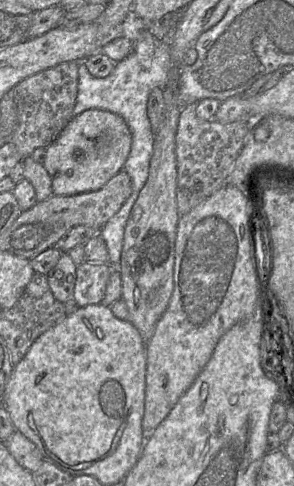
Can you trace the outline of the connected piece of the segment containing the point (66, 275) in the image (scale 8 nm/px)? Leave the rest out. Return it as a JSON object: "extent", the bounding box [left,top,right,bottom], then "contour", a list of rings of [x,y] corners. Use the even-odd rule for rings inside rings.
{"extent":[46,252,77,303],"contour":[[[64,252],[55,267],[46,275],[52,294],[62,303],[74,297],[76,268],[77,265],[72,261],[68,252]]]}

